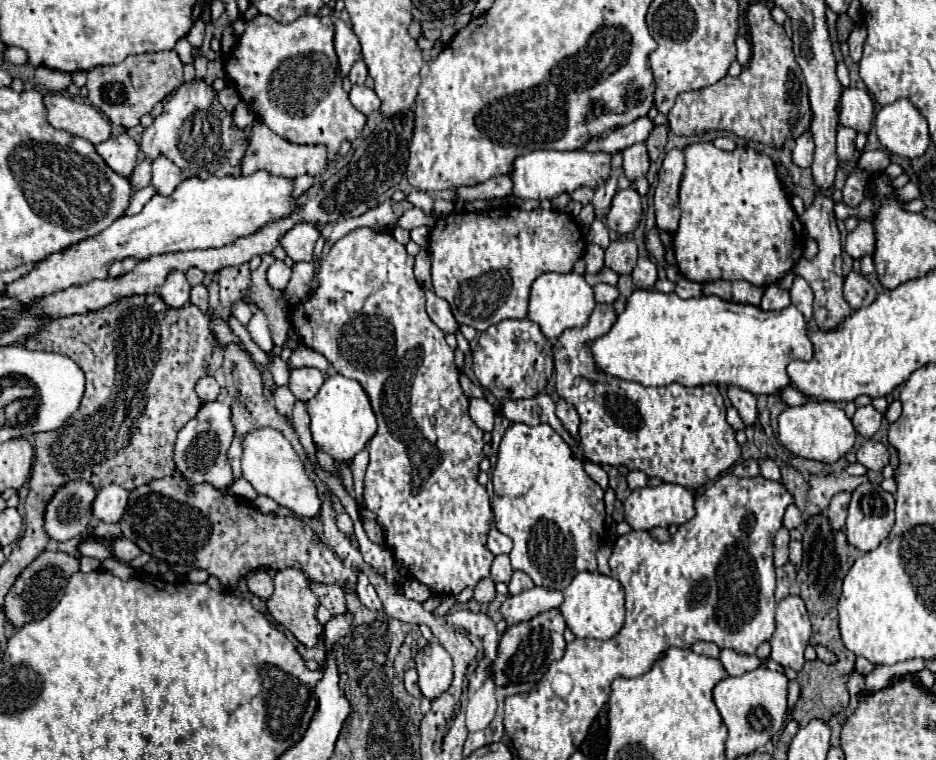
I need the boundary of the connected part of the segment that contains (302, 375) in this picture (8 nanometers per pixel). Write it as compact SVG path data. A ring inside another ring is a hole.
M297 368L291 372L289 390L295 394L297 400L307 402L319 392L325 378L327 378L327 374L323 374L317 368Z

